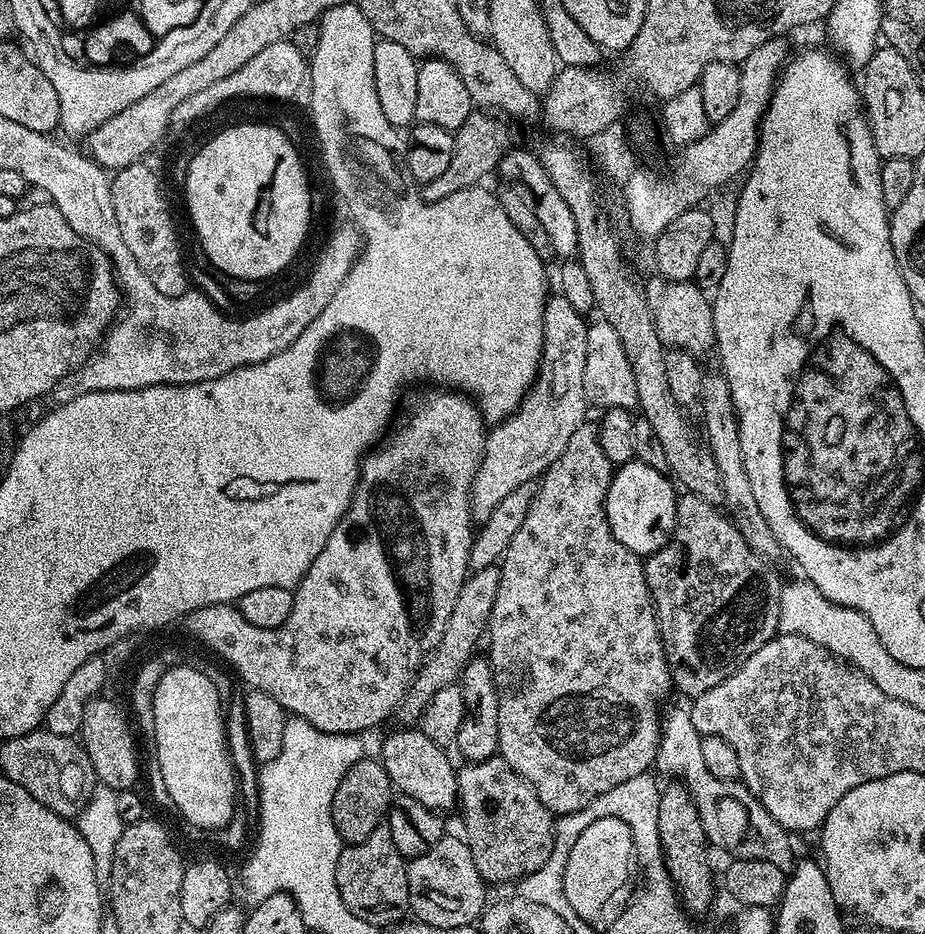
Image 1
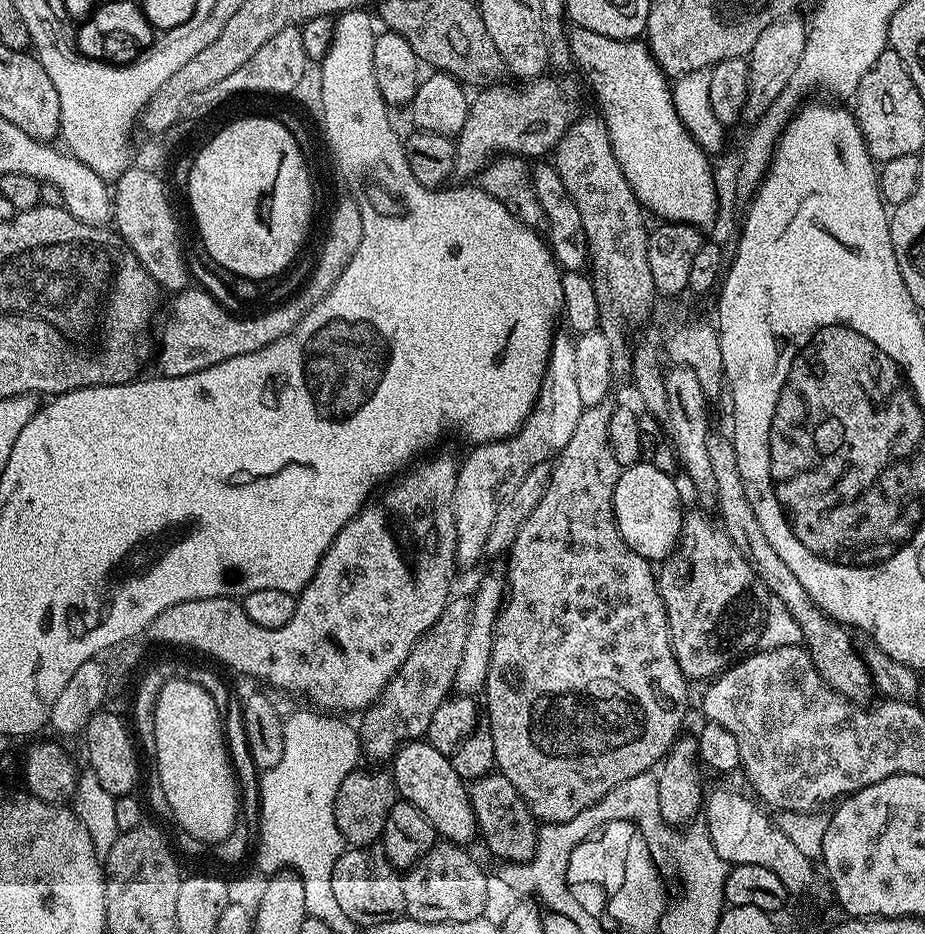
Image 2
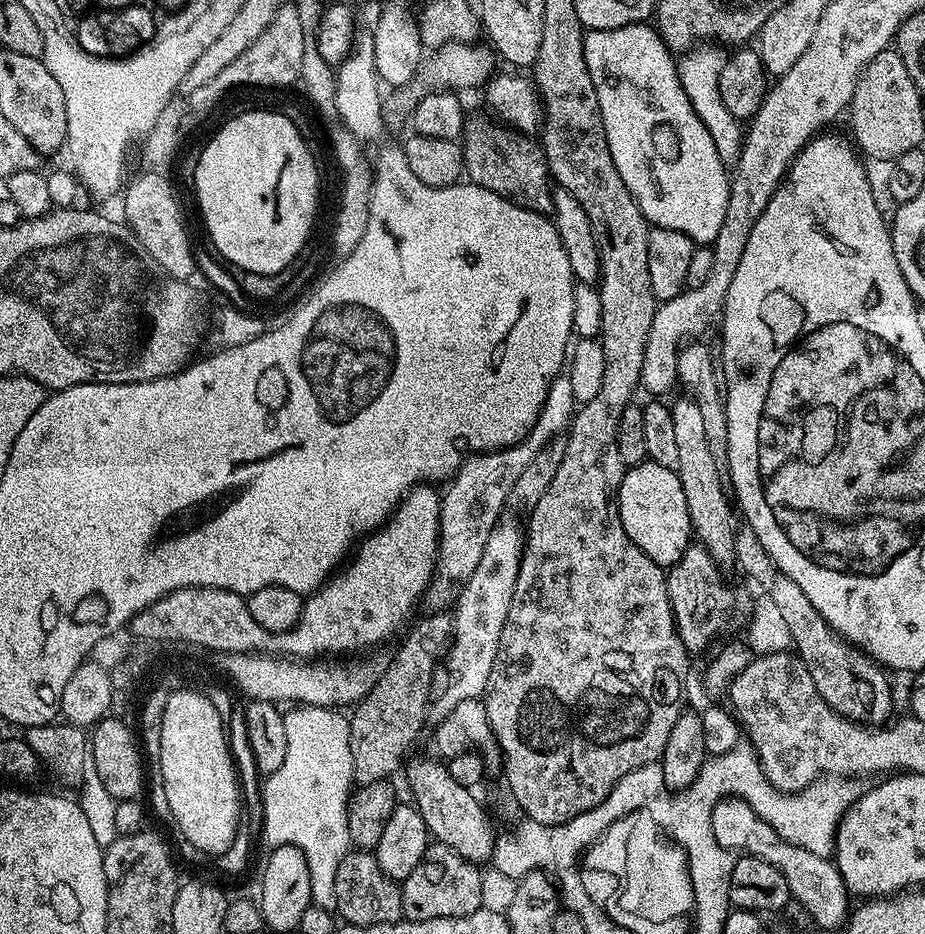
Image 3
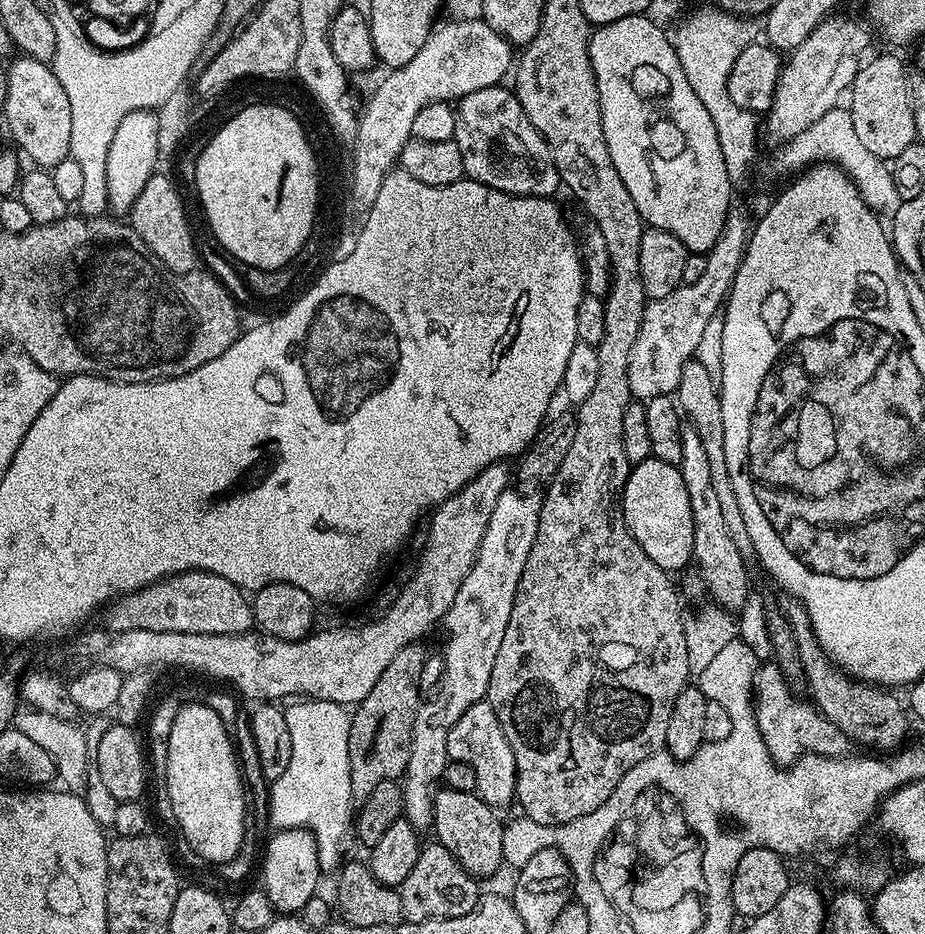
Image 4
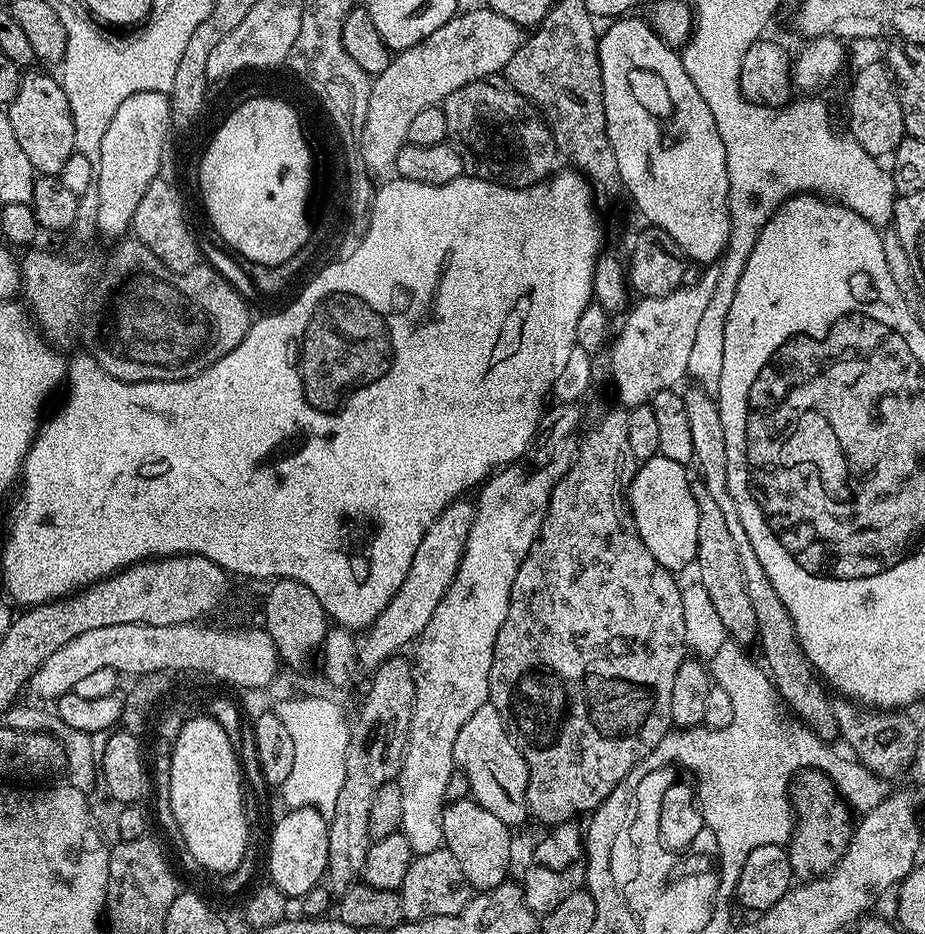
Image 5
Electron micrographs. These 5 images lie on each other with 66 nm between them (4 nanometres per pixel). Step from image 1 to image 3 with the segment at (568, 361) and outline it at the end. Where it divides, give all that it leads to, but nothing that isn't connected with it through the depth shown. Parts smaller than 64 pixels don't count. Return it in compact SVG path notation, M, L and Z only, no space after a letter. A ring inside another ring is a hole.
M561 374L552 381L538 418L524 439L508 448L500 448L497 452L469 455L461 463L459 470L447 485L449 488L443 489L442 492L440 554L436 558L436 573L433 574L432 582L423 598L423 603L429 604L429 609L447 609L459 596L470 574L474 574L474 569L478 567L478 561L482 559L482 553L486 550L486 542L494 526L505 515L508 495L510 490L514 490L514 482L518 482L522 470L530 466L538 450L571 425L576 407L574 390L570 390L570 378L567 374Z

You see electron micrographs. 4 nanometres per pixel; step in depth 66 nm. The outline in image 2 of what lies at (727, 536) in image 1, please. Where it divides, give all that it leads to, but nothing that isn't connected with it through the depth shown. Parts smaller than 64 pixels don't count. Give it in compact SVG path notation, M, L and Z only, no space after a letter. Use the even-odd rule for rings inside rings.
M685 511L680 541L659 565L656 578L666 606L674 658L692 682L719 676L759 645L770 599L762 578L723 527L712 520L704 512Z

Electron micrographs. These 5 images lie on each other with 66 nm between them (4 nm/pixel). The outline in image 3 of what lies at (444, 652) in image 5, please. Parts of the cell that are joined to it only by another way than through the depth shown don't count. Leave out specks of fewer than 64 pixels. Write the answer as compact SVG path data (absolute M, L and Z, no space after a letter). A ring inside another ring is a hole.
M502 518L494 526L482 559L478 561L478 567L474 569L474 574L470 574L454 601L454 641L450 649L452 681L440 697L435 697L431 705L431 715L436 715L437 721L444 720L446 714L450 714L454 706L458 706L458 702L483 697L484 689L488 687L490 670L498 654L500 635L508 621L510 602L514 598L518 570L524 553L525 529L521 521L519 524L516 520L508 519Z

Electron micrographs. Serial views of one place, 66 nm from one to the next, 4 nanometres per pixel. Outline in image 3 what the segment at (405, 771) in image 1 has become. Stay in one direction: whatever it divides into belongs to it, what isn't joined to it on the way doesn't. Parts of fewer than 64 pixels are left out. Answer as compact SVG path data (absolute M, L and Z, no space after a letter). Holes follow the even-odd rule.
M409 759L406 764L406 772L408 768L408 788L412 791L411 799L414 801L416 805L416 809L422 814L422 818L426 822L426 826L428 827L428 835L431 837L435 843L438 844L445 844L446 846L450 846L450 850L454 850L458 853L459 856L462 858L466 858L471 862L471 864L475 864L477 866L483 865L483 860L485 862L491 861L492 852L496 849L496 838L498 835L497 829L492 829L492 824L488 821L488 812L486 809L480 805L480 800L476 797L477 793L473 791L471 788L467 788L466 786L462 786L460 783L457 782L454 778L450 778L450 770L448 769L447 763L441 762L441 764L435 764L432 760L412 760Z

